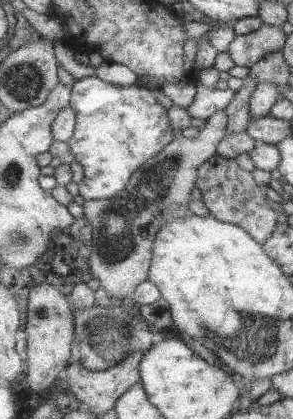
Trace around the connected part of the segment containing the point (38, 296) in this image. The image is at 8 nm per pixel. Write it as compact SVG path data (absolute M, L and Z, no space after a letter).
M43 283L31 291L29 311L27 312L27 388L41 393L49 389L57 379L63 379L71 361L76 337L76 317L69 296L61 293L61 289Z

